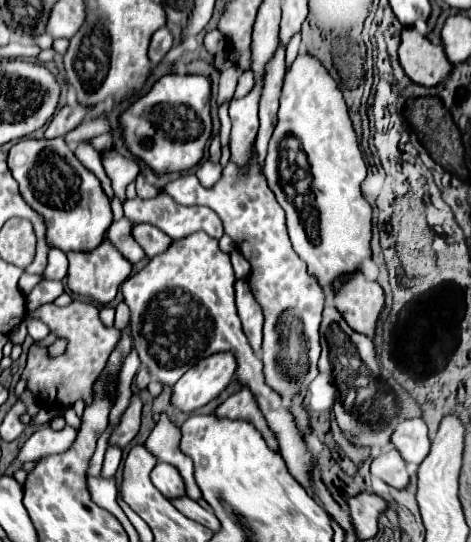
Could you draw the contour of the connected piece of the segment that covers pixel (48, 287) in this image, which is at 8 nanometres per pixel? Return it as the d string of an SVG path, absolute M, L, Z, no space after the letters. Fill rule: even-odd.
M42 280L28 296L26 296L26 308L36 310L42 304L54 302L64 292L64 284L58 280Z

